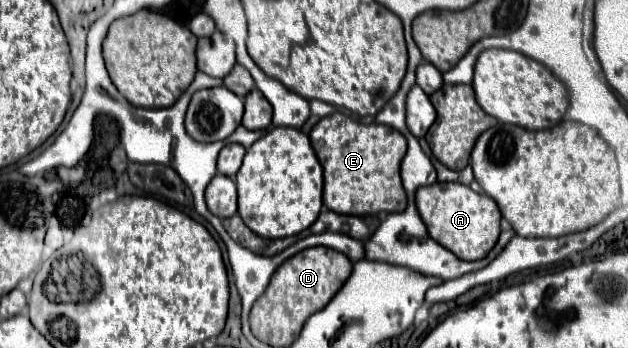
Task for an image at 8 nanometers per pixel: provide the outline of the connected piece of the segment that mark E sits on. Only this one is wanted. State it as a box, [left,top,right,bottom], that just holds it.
[310,112,406,216]

